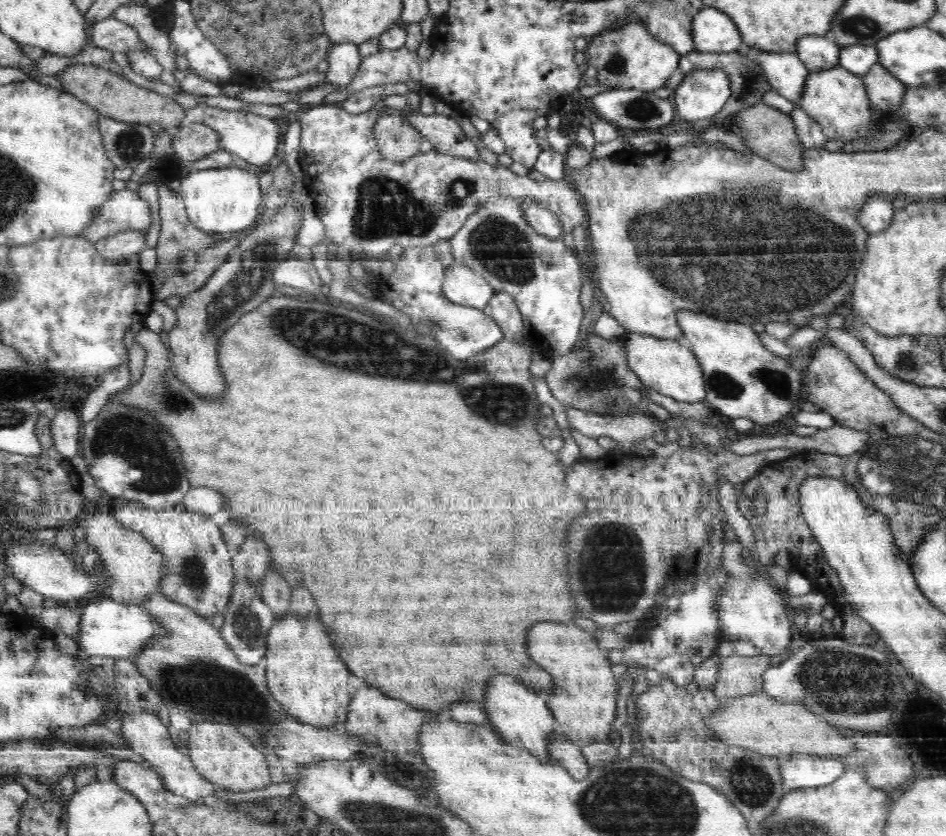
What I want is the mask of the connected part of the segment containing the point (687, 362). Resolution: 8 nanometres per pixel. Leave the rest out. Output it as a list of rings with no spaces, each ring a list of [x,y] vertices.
[[[626,331],[626,351],[629,369],[650,389],[673,398],[675,401],[695,403],[704,398],[704,370],[688,346],[677,340],[658,340],[656,337]]]

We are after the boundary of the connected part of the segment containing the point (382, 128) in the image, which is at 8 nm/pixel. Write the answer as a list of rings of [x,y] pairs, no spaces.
[[[380,116],[374,131],[382,156],[392,161],[404,161],[420,152],[421,131],[403,116]]]

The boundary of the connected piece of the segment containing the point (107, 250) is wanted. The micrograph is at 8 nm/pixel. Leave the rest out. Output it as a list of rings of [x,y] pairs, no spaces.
[[[127,230],[114,236],[102,238],[96,242],[98,254],[108,261],[125,260],[131,254],[140,253],[146,249],[146,233]]]

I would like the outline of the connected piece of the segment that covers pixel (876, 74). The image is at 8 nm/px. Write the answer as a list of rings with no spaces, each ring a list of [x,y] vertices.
[[[880,63],[874,64],[862,78],[865,80],[866,92],[869,92],[870,102],[878,106],[880,112],[890,114],[900,108],[907,86]]]

